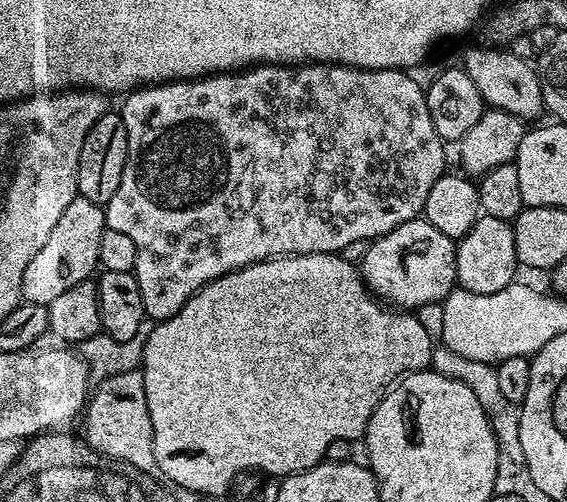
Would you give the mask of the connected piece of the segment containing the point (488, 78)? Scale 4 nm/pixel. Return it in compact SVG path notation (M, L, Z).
M472 46L464 54L462 68L474 80L474 88L482 96L482 100L493 111L504 116L511 116L521 120L536 118L545 113L544 97L540 87L540 76L531 61L518 59L508 48L487 48Z

